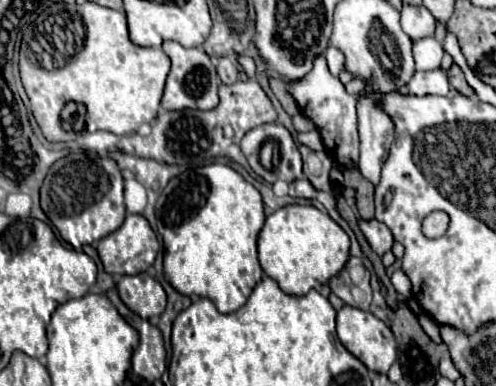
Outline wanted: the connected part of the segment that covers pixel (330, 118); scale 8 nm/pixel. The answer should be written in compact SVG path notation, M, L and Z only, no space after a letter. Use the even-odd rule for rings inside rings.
M324 55L314 61L314 67L302 83L290 83L290 93L296 99L298 107L306 117L310 117L326 145L326 151L332 159L338 159L342 167L358 165L358 131L356 131L356 101L358 95L348 95L338 77L330 75Z

